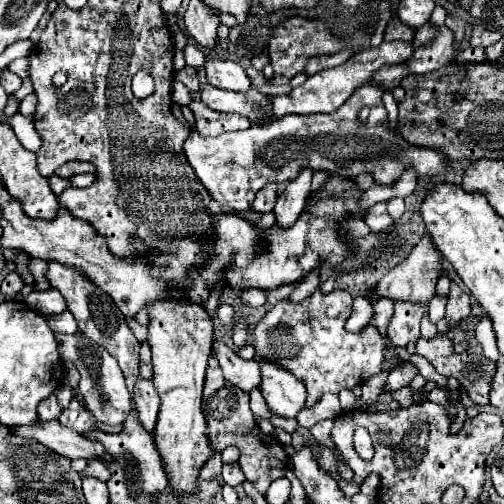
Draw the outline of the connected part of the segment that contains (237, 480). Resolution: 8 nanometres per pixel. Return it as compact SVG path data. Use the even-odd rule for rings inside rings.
M231 462L231 464L223 466L223 482L233 486L233 488L237 488L245 482L245 474L243 474L243 470L237 462Z

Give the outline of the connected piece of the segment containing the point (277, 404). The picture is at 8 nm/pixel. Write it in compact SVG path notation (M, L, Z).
M261 362L261 394L267 400L269 410L283 418L297 418L305 408L307 390L301 380L297 380L285 368L279 368L273 362Z

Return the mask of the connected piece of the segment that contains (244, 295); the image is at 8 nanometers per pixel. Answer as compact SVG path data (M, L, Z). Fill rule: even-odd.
M245 288L241 292L241 302L249 308L261 308L267 302L267 292L265 290L257 290L257 288Z

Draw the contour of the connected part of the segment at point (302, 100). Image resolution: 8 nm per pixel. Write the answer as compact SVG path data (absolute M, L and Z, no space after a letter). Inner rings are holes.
M401 40L383 42L377 48L367 48L363 52L357 52L347 62L343 62L341 66L327 68L315 76L309 76L301 86L293 88L287 96L269 96L269 102L271 102L271 118L269 120L279 120L285 114L317 114L317 112L327 114L327 112L335 112L355 92L355 88L359 88L371 80L375 70L379 70L381 66L403 64L411 54L413 54L411 42L401 42Z

